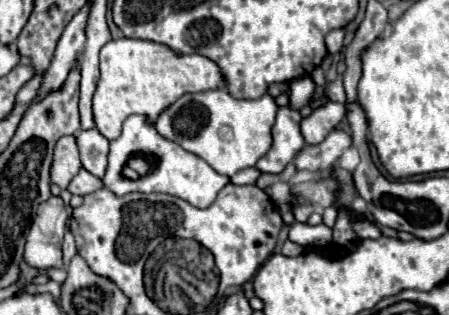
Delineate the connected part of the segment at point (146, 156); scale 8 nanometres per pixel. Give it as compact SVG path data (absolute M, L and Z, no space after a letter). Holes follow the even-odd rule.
M130 116L124 122L122 134L110 142L108 166L106 174L102 176L104 188L114 192L116 196L126 196L130 192L164 192L170 196L178 196L198 208L208 208L228 182L230 182L228 176L218 174L198 156L184 152L184 148L180 148L176 142L164 140L156 132L154 124L146 124L144 116ZM126 166L138 172L136 180L122 176L122 170Z

